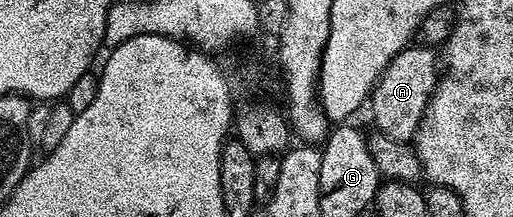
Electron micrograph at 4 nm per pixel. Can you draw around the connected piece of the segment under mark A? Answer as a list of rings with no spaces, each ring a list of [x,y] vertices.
[[[410,45],[404,47],[389,62],[385,72],[381,74],[377,79],[377,84],[373,86],[371,96],[375,125],[373,127],[397,142],[409,143],[417,134],[421,118],[433,96],[433,90],[437,88],[438,78],[439,55],[432,46]]]

